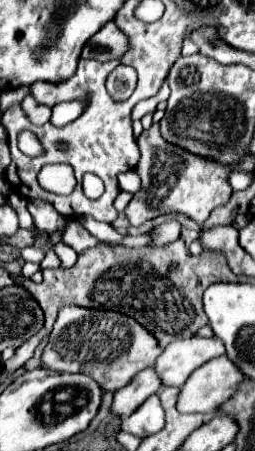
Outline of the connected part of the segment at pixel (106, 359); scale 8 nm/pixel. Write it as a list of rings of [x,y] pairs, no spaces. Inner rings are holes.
[[[67,305],[59,311],[55,327],[43,349],[41,363],[43,367],[59,373],[87,373],[103,391],[119,391],[123,385],[129,385],[131,377],[141,369],[151,367],[159,353],[161,349],[155,337],[135,319],[115,311]]]

